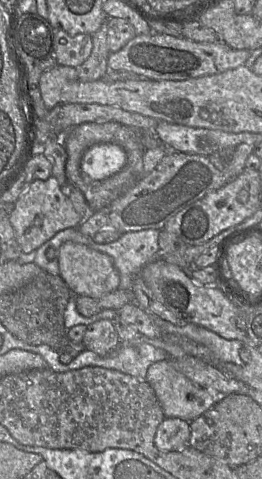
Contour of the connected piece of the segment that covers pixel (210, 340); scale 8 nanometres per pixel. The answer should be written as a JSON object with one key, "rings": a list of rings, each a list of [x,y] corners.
{"rings":[[[147,309],[144,310],[152,317],[155,323],[162,331],[165,332],[165,334],[185,336],[196,343],[206,346],[213,354],[215,360],[234,363],[237,365],[244,364],[239,355],[239,351],[243,346],[241,341],[235,339],[225,339],[204,327],[193,323],[187,323],[186,325],[174,325],[152,314]]]}

